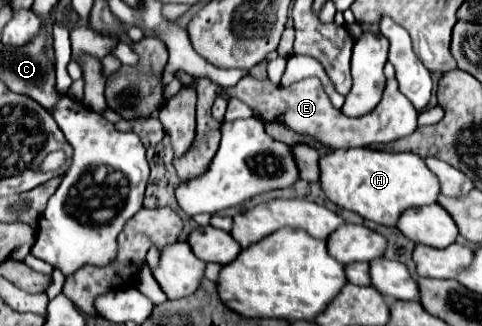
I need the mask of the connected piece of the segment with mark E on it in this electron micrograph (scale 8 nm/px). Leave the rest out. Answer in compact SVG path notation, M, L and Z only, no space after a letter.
M244 75L234 87L224 89L224 95L236 97L236 99L248 103L248 107L252 107L252 111L254 111L254 119L260 119L262 123L280 121L286 127L292 127L292 131L296 131L300 135L308 135L328 149L368 147L372 143L396 141L400 137L414 133L416 117L418 117L418 111L400 93L394 75L386 81L382 101L370 113L366 113L362 117L354 117L354 119L346 117L340 109L336 109L330 103L324 87L320 87L320 81L316 77L302 79L300 83L294 83L292 87L280 87L280 85L270 83L270 79L260 81L252 75Z

